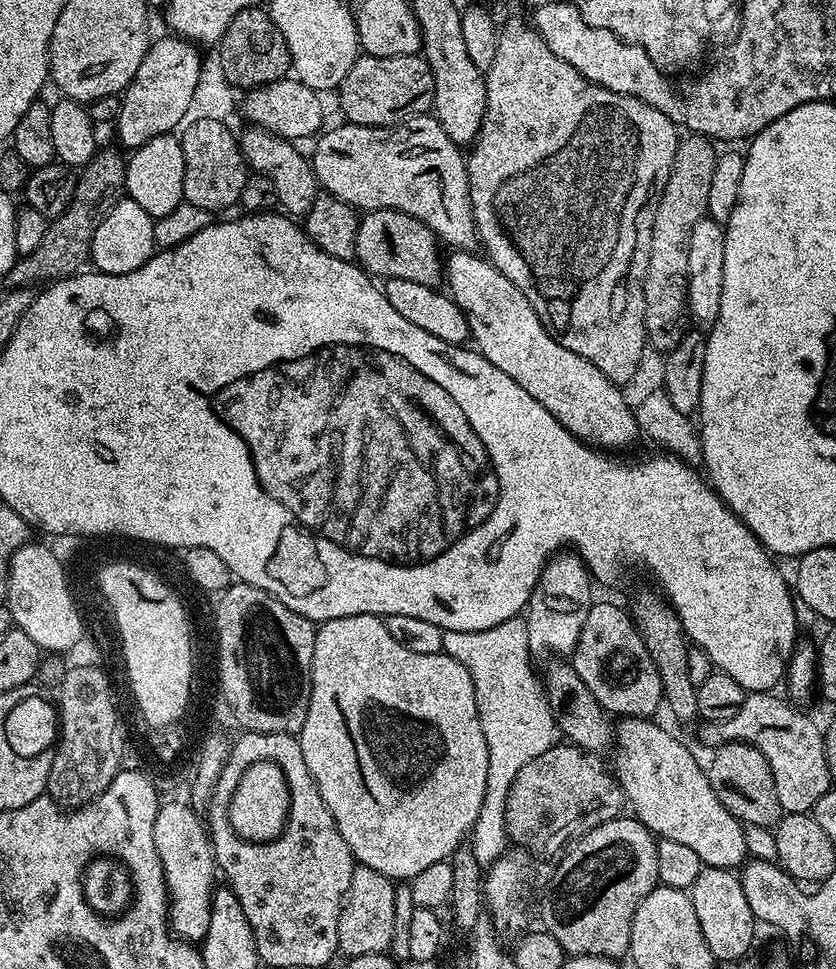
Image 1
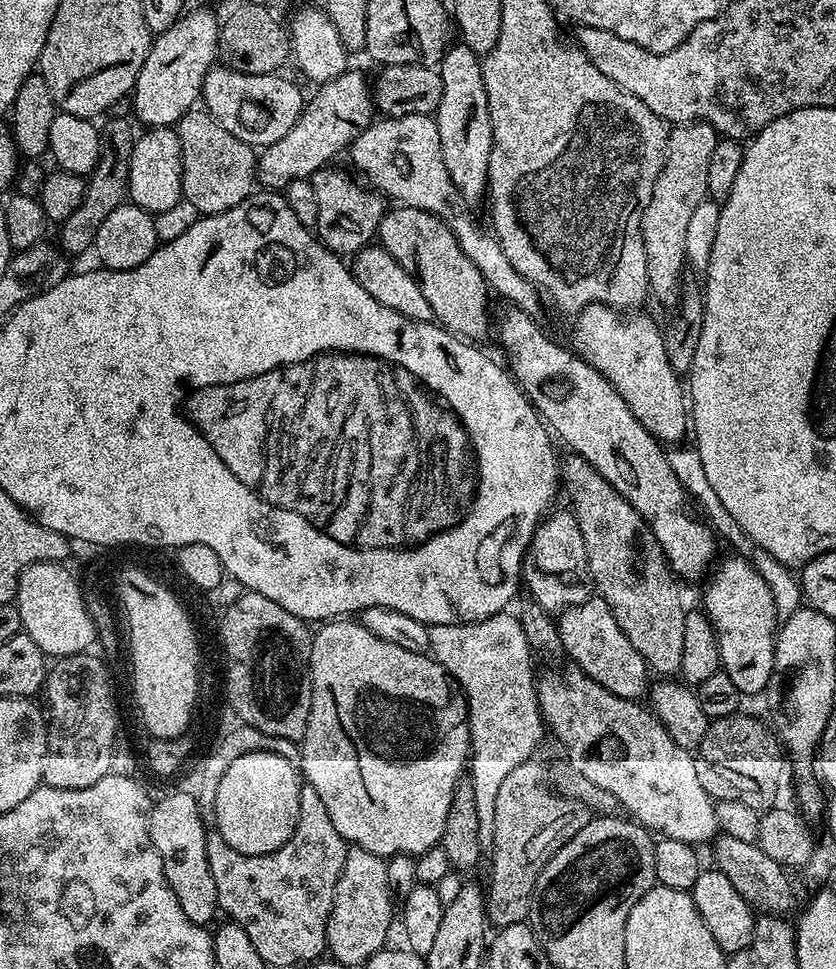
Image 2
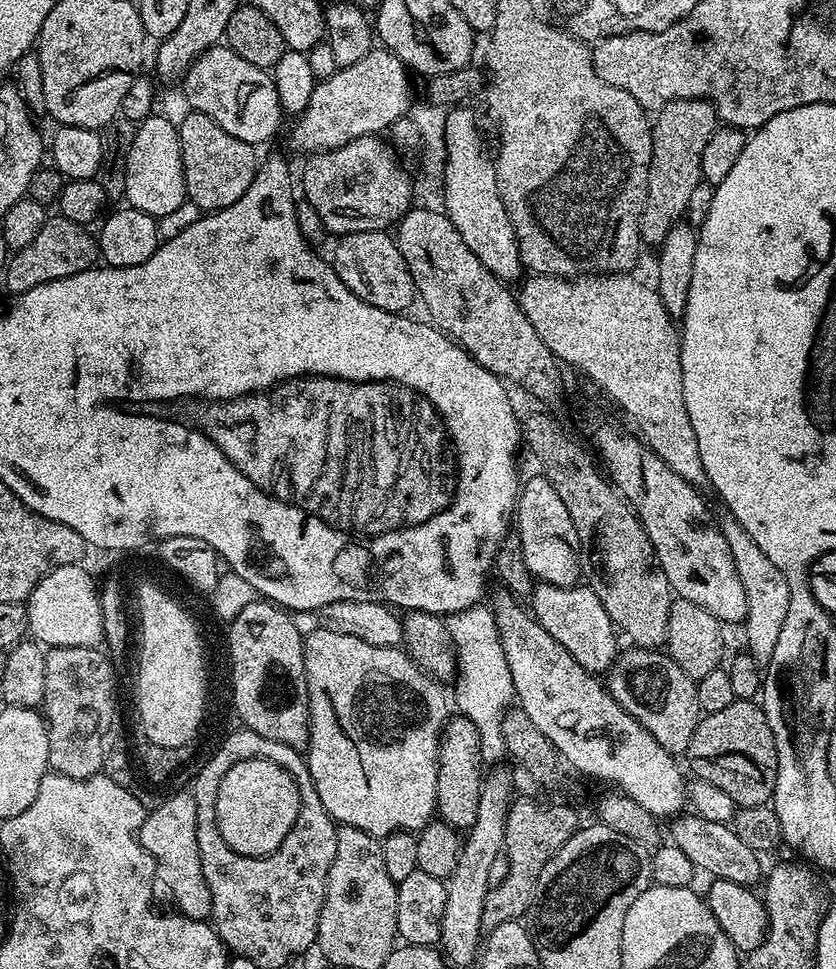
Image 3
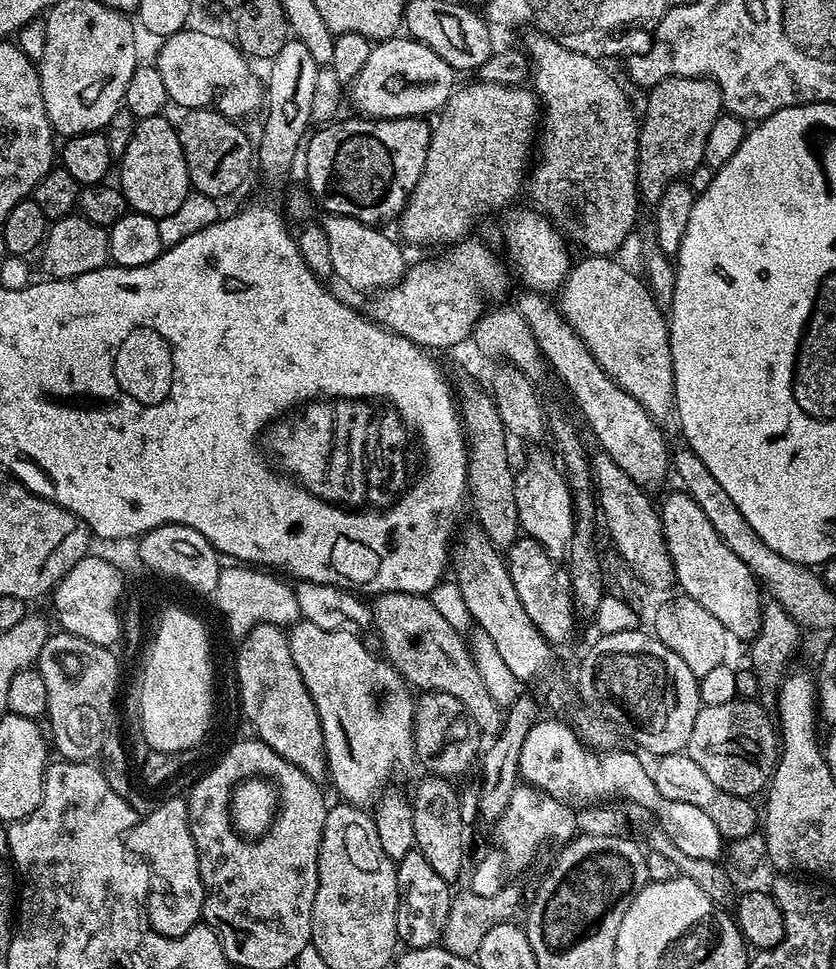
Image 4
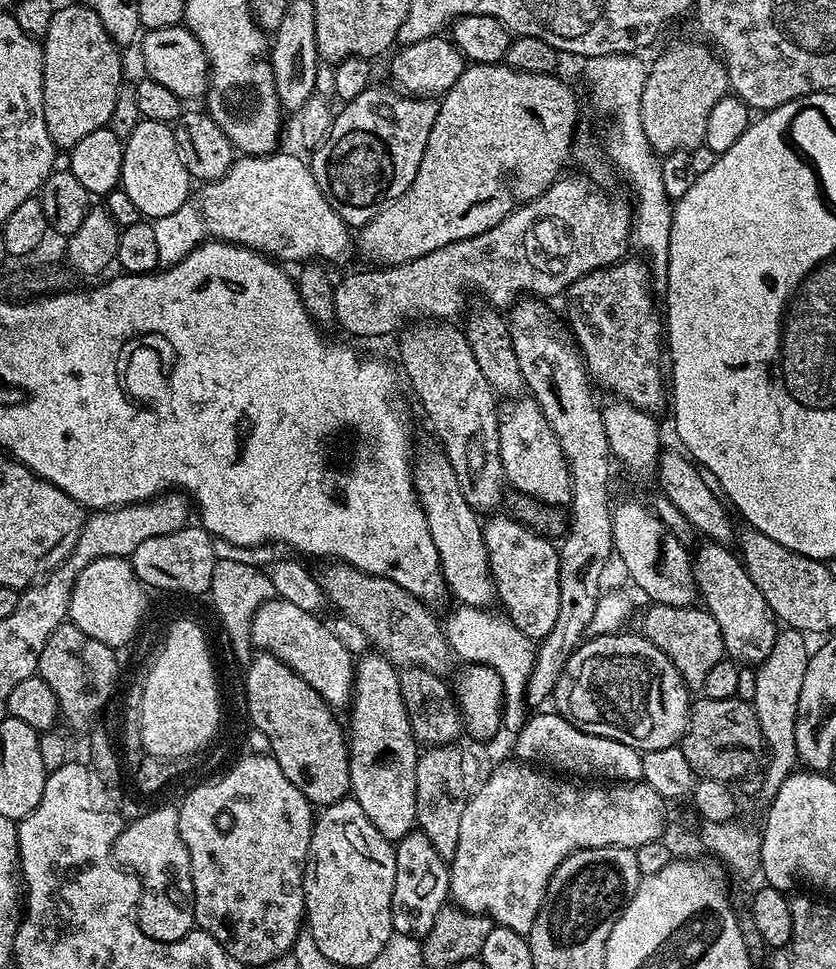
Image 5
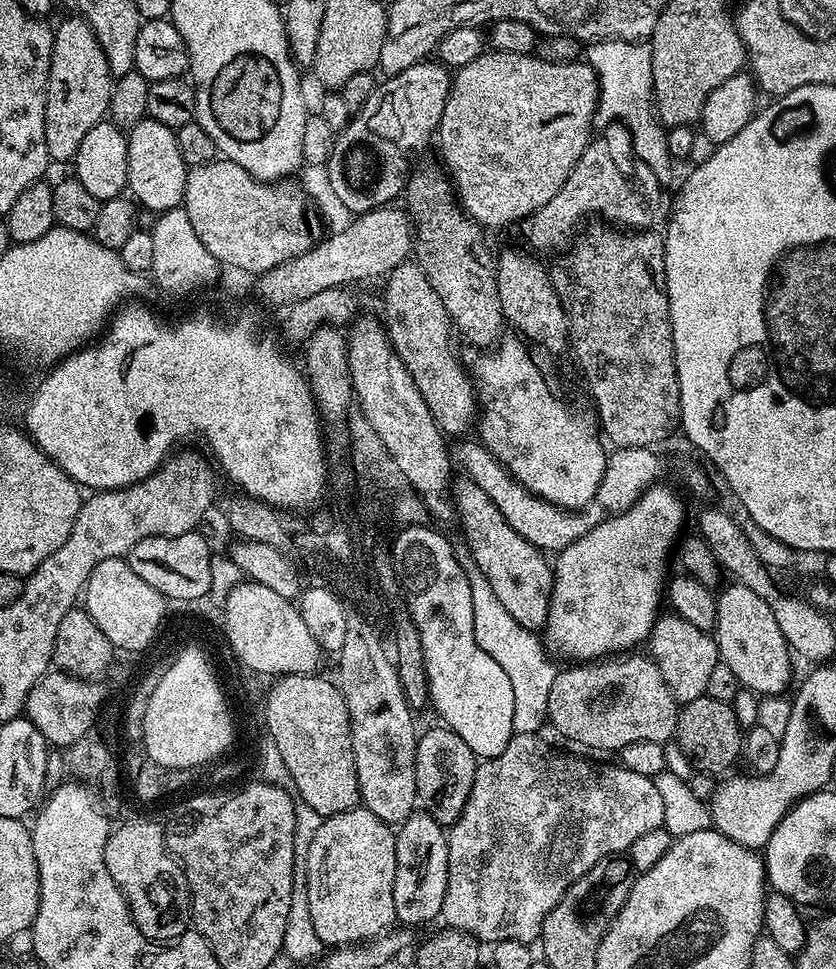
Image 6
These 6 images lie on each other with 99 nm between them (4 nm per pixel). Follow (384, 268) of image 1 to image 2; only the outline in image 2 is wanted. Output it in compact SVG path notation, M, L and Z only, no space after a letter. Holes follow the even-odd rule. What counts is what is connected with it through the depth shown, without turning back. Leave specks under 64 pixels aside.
M389 207L380 223L378 244L392 255L394 262L398 262L402 266L402 270L406 270L416 279L422 295L426 297L426 302L430 302L433 317L443 327L469 342L480 342L480 339L488 332L490 289L482 278L478 266L474 266L474 262L470 262L470 258L466 258L462 246L458 246L458 238L454 238L452 231L438 217L417 208Z

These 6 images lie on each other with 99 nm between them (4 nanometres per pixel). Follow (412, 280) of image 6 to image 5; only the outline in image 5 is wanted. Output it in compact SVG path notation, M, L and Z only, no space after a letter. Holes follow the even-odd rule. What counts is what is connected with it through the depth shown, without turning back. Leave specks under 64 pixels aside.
M452 322L413 323L399 337L399 367L402 372L404 367L403 375L406 380L408 375L428 415L428 424L440 439L439 447L444 457L450 462L454 474L458 474L462 498L466 498L466 502L470 502L478 514L492 514L504 500L506 484L500 457L501 413L496 412L498 397L490 382L486 382L478 362L474 362L474 350L470 350L470 342L463 331L454 325Z

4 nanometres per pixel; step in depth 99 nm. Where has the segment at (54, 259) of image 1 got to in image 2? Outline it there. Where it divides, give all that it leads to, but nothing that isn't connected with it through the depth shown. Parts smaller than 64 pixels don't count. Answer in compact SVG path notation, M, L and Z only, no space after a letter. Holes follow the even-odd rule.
M113 115L112 120L105 119L100 128L100 149L98 162L94 170L87 177L84 189L84 201L70 218L66 218L60 225L60 240L58 244L65 253L84 252L96 243L98 229L102 222L106 222L109 214L119 204L125 203L128 195L128 179L130 178L130 154L134 154L134 146L138 135L137 129L132 129L133 121L128 116ZM108 120L108 121L107 121ZM132 123L132 124L131 124Z

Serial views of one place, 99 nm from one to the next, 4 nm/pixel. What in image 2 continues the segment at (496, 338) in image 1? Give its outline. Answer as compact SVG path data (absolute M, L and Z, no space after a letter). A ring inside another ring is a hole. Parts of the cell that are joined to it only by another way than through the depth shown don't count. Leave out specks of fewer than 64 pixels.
M508 306L505 309L500 316L500 344L504 347L503 359L506 361L507 371L524 389L528 401L540 413L541 420L554 433L555 439L559 443L561 440L575 455L586 458L586 462L590 462L590 466L594 466L594 470L598 470L598 474L602 474L602 478L610 482L610 486L614 486L614 490L618 490L618 494L622 494L622 498L626 498L626 502L630 502L634 510L638 510L641 518L648 523L648 529L652 531L654 538L658 538L658 546L662 546L664 559L681 581L696 580L700 575L703 577L717 559L718 540L712 528L701 519L697 509L690 503L687 490L675 477L661 441L654 439L646 430L646 426L642 426L642 422L634 418L630 406L626 406L626 398L622 398L622 394L618 394L618 390L614 390L611 382L598 370L594 370L565 345L564 349L562 345L555 344L532 321L535 319L529 313L515 306Z

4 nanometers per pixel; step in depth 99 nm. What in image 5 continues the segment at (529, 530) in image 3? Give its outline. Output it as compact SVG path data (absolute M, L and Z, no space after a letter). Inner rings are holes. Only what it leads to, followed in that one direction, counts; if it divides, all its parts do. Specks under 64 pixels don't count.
M531 398L517 399L512 409L500 417L500 457L504 474L509 485L513 484L517 493L541 502L555 502L560 506L571 505L572 478L568 463L550 430L550 422L542 414L536 401Z

